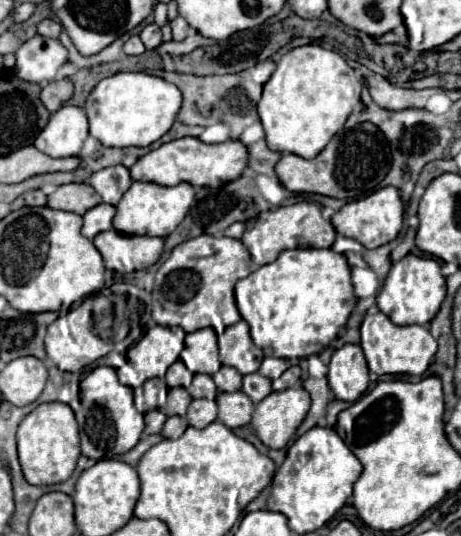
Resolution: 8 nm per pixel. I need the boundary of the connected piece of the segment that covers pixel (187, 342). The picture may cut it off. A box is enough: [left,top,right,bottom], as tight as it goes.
[180,327,222,375]

